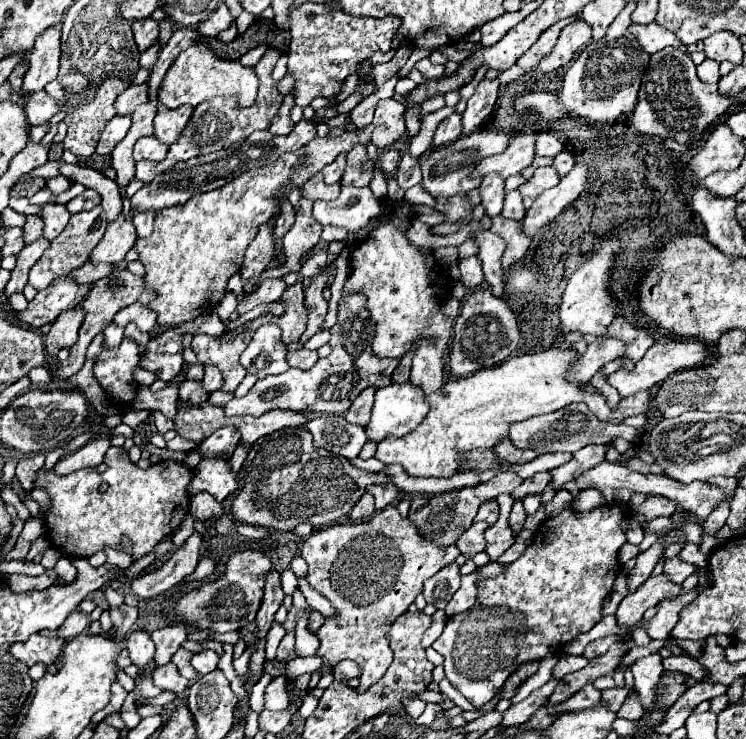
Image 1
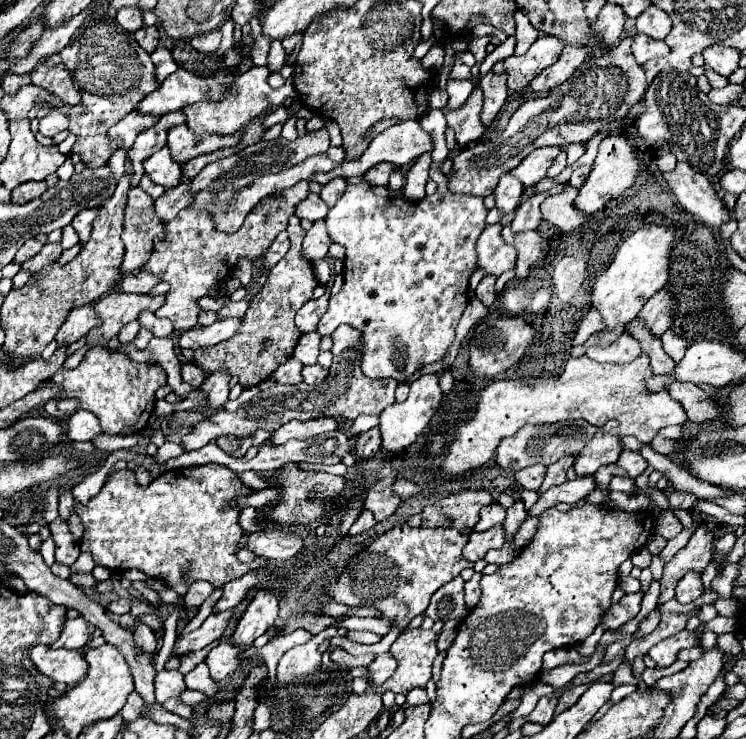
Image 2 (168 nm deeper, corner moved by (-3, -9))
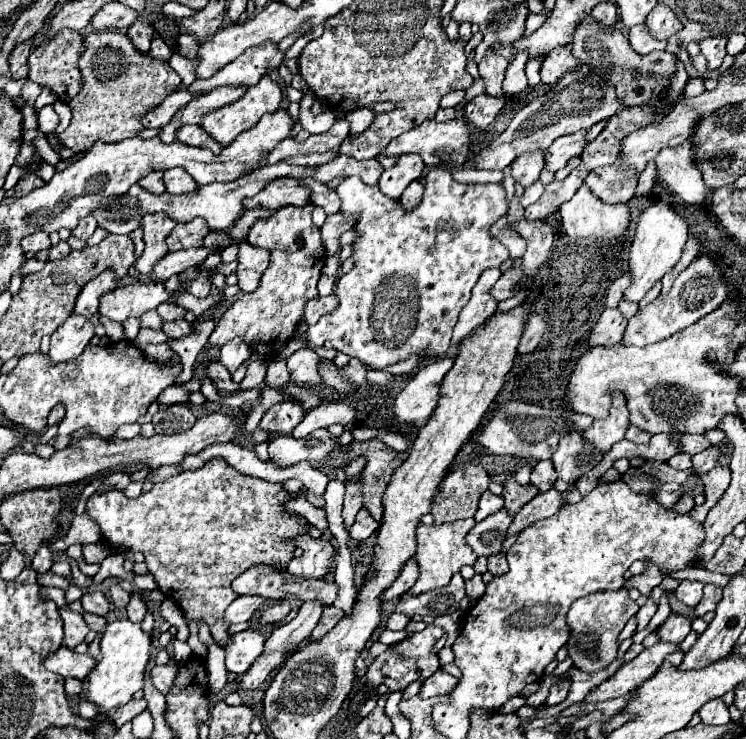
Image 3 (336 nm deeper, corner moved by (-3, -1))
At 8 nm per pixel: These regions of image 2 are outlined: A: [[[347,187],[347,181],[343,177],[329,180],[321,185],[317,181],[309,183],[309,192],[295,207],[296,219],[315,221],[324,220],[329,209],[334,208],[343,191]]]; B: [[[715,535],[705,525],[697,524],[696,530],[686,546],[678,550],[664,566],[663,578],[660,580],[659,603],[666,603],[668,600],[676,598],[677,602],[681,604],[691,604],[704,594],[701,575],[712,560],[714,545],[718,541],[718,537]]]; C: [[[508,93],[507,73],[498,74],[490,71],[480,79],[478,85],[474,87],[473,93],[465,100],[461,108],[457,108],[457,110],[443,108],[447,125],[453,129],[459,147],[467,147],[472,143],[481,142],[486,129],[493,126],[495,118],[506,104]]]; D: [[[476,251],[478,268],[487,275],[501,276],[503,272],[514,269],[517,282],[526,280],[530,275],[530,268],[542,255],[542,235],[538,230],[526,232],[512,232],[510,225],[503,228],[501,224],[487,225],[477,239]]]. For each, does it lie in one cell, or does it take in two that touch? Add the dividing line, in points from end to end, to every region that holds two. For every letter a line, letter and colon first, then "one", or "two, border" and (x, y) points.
A: two, border (322, 185), (319, 195), (330, 208)
B: two, border (700, 575), (694, 571), (689, 571), (676, 584), (673, 592), (674, 597)
C: two, border (477, 85), (482, 94), (480, 119), (486, 128)
D: two, border (502, 227), (502, 238), (510, 243), (516, 251), (514, 269)

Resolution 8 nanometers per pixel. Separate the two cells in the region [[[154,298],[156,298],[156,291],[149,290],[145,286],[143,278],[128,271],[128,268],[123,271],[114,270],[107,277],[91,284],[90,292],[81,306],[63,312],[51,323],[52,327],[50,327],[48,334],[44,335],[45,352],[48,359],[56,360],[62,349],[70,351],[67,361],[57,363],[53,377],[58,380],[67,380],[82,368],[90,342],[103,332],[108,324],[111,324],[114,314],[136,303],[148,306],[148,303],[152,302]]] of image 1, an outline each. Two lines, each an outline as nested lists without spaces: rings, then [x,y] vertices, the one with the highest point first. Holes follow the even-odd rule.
[[[128,268],[123,269],[123,271],[114,270],[107,277],[91,284],[90,292],[88,292],[87,297],[81,303],[81,309],[85,311],[85,319],[79,329],[78,340],[69,350],[70,356],[68,360],[57,363],[53,377],[58,380],[67,380],[82,368],[90,342],[103,332],[108,324],[111,324],[114,314],[136,303],[148,306],[148,303],[152,302],[154,298],[156,298],[156,291],[149,290],[145,286],[143,278],[128,271]]]
[[[79,306],[63,312],[51,323],[52,327],[48,334],[44,335],[45,352],[48,359],[56,360],[60,350],[70,350],[75,345],[84,319],[85,311]]]

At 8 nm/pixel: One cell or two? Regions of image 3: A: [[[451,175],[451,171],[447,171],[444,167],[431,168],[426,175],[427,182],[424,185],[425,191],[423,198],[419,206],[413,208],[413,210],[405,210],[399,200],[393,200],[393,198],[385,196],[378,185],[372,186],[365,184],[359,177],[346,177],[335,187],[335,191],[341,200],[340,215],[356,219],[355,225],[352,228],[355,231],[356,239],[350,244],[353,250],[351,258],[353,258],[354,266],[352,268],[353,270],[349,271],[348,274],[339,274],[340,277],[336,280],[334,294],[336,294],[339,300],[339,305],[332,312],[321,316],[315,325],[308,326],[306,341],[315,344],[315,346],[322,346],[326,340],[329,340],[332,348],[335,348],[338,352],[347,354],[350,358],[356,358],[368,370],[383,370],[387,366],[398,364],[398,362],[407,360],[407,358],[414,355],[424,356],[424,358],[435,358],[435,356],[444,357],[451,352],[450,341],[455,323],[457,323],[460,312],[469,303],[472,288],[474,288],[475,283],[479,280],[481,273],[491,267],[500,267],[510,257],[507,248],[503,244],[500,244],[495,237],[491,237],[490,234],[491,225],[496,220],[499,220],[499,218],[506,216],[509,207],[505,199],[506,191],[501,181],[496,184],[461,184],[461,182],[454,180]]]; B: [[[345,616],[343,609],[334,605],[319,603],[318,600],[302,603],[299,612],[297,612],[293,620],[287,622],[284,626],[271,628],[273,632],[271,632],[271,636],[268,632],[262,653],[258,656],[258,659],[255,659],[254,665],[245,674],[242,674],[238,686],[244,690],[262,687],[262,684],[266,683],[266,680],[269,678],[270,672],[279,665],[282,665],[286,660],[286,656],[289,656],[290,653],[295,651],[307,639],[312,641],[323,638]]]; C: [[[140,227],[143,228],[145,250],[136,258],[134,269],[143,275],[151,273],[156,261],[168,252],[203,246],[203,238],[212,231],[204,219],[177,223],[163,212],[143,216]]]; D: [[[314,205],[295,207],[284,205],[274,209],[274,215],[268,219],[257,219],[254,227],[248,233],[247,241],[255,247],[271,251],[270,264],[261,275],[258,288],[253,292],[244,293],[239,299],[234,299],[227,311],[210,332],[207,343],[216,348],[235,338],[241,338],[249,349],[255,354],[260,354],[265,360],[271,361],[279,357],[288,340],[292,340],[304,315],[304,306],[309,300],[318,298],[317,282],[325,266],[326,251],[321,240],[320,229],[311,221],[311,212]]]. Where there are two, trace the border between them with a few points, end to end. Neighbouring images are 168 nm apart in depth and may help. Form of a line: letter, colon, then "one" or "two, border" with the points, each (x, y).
A: one
B: two, border (327, 605), (322, 610), (317, 625), (310, 632), (309, 638)
C: two, border (178, 223), (166, 236), (165, 242), (168, 251)
D: one

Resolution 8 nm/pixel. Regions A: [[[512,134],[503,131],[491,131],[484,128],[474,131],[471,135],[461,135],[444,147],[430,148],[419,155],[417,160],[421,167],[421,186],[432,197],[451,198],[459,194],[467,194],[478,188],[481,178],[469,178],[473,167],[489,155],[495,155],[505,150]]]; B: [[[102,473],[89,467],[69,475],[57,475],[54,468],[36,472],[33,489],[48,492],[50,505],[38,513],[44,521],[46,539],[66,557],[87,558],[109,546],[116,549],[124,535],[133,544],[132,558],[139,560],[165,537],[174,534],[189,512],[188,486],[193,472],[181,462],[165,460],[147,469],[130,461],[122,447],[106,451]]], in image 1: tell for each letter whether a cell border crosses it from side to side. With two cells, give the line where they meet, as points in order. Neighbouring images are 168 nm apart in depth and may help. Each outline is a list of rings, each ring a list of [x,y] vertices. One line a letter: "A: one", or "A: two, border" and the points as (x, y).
A: one
B: one

